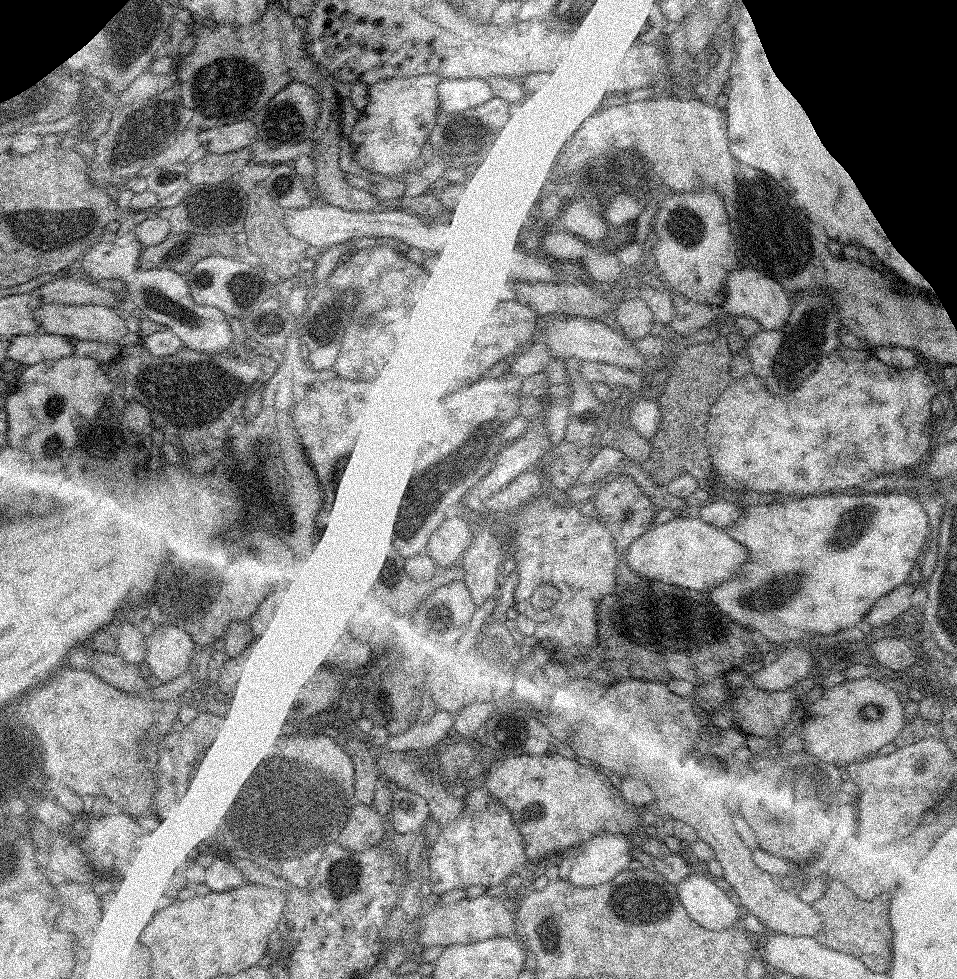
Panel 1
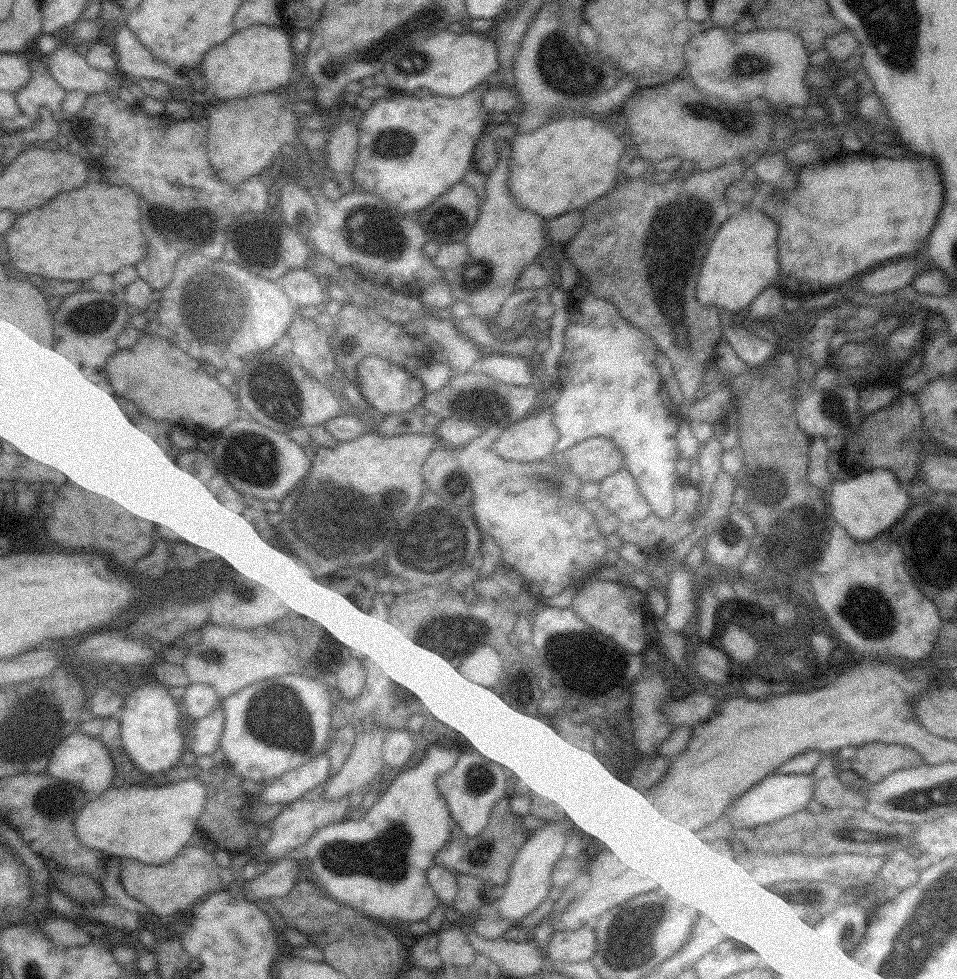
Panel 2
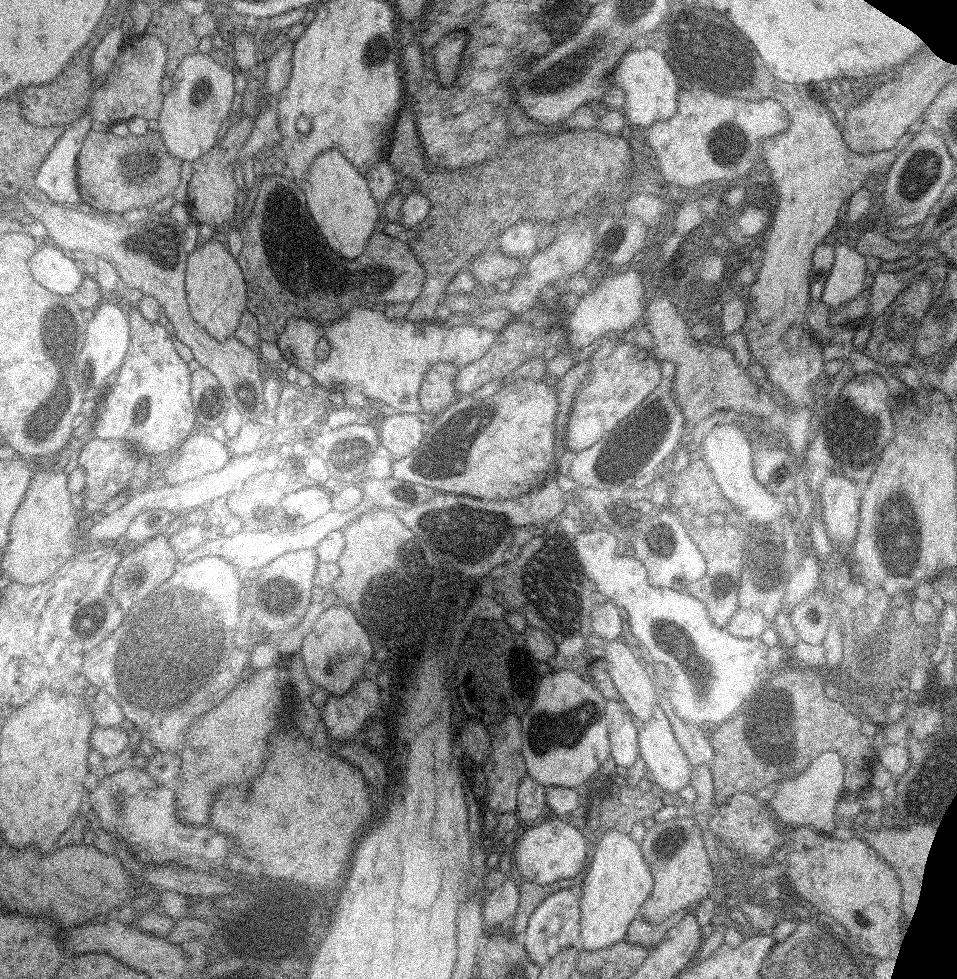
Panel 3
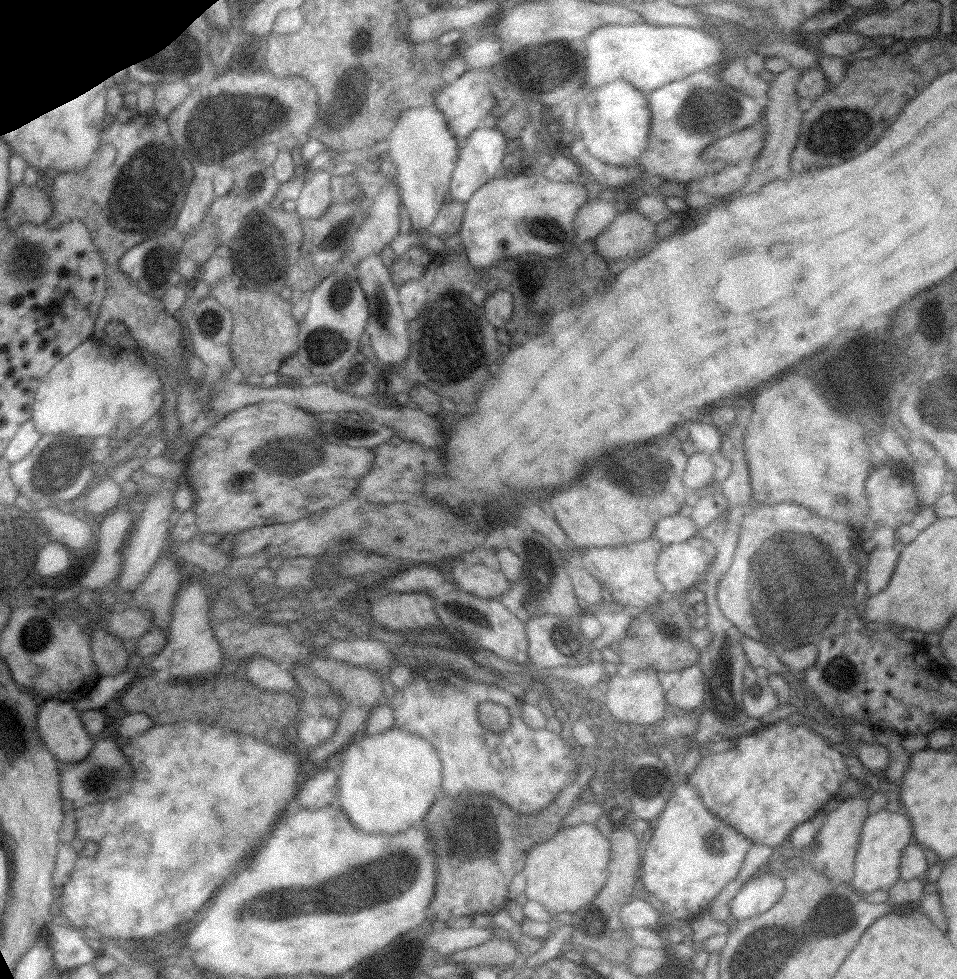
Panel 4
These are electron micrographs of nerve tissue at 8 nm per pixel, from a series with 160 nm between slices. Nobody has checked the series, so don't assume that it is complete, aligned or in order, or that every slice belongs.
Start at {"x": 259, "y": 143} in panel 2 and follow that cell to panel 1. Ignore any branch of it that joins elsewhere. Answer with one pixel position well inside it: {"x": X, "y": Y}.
{"x": 479, "y": 917}

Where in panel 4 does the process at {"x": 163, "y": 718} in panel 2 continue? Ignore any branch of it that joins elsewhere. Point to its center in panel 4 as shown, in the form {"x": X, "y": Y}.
{"x": 612, "y": 116}

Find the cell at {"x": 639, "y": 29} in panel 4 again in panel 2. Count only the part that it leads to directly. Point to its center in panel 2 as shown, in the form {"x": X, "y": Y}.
{"x": 149, "y": 825}

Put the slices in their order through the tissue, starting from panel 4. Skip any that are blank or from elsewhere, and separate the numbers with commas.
4, 1, 3, 2

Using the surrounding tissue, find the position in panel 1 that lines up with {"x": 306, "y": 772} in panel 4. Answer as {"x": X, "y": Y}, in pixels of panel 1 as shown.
{"x": 708, "y": 498}

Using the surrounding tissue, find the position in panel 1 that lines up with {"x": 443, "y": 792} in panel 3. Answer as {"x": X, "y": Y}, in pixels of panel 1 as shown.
{"x": 29, "y": 568}

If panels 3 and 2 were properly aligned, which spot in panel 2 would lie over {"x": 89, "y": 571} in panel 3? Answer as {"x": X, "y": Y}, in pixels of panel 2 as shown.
{"x": 245, "y": 191}

